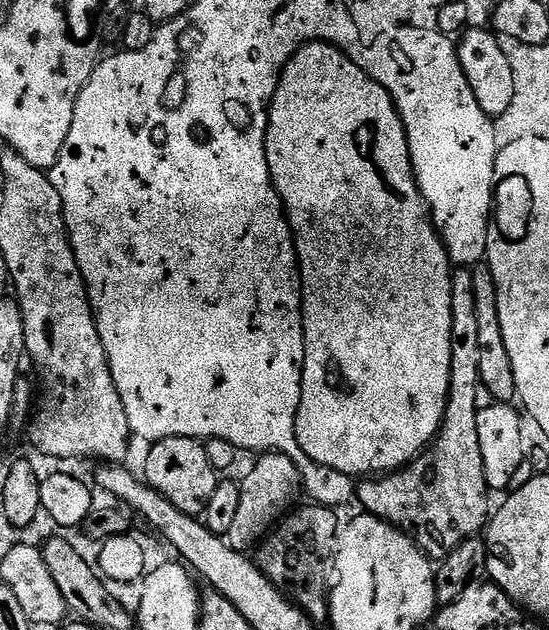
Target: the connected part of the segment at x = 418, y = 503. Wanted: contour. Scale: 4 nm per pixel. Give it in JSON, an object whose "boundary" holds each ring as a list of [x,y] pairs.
{"boundary":[[[457,268],[454,269],[453,279],[451,280],[451,388],[449,389],[449,403],[445,409],[445,419],[441,425],[441,430],[437,433],[433,445],[424,454],[420,454],[414,462],[410,462],[408,466],[378,477],[376,480],[358,481],[355,486],[355,498],[358,503],[361,501],[360,509],[364,513],[374,514],[377,518],[383,519],[384,522],[390,522],[398,530],[402,530],[405,534],[408,534],[416,542],[417,547],[433,560],[446,558],[452,550],[459,548],[459,544],[463,544],[465,538],[478,537],[486,529],[491,517],[491,505],[489,506],[491,491],[489,485],[485,483],[485,477],[483,476],[483,452],[479,452],[479,420],[477,419],[479,401],[477,402],[477,397],[482,397],[482,394],[481,377],[479,376],[479,319],[478,312],[475,312],[475,280],[473,279],[472,269]]]}

